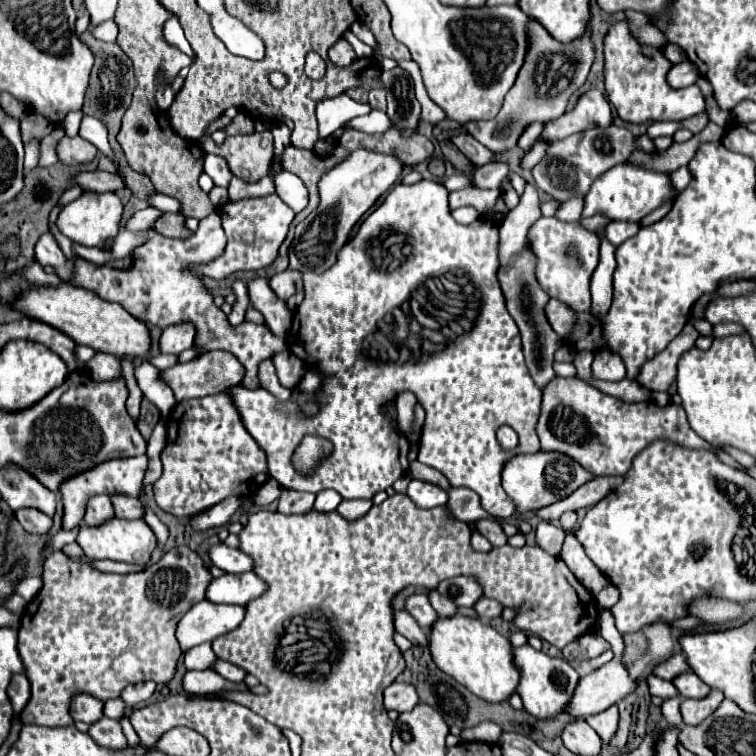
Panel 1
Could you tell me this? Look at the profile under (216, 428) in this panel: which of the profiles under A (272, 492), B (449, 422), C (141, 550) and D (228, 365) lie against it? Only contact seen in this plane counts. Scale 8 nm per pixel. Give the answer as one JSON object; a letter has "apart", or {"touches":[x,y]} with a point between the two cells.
{"A":{"touches":[259,486]},"B":{"touches":[249,432]},"C":"apart","D":{"touches":[203,396]}}

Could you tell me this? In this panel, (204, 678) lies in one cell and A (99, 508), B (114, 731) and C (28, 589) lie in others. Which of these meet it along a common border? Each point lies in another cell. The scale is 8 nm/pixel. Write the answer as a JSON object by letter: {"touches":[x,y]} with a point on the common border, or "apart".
{"A":"apart","B":"apart","C":"apart"}

